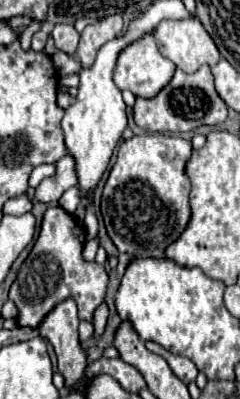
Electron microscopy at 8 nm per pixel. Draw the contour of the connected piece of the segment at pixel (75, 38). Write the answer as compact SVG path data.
M56 25L52 31L54 43L60 51L64 51L66 55L74 55L78 41L80 41L80 33L74 29L74 25Z

